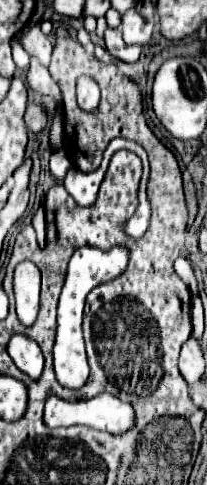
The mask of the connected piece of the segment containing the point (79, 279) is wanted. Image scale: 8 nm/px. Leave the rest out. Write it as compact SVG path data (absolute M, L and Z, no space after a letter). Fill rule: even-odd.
M79 247L67 267L67 279L61 291L59 309L57 309L57 339L53 349L53 365L55 365L55 377L57 381L67 389L79 389L89 379L89 365L85 355L85 343L81 333L81 315L83 315L83 303L87 293L101 285L117 279L123 275L125 267L129 263L129 251L125 247L113 247L111 251L101 251L95 247Z

